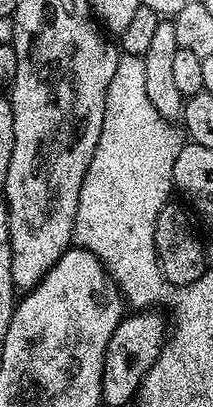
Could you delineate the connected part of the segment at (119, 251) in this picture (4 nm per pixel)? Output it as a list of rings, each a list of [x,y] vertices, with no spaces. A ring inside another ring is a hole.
[[[122,54],[117,60],[117,68],[115,69],[115,77],[111,77],[111,85],[107,89],[107,97],[105,98],[105,112],[103,113],[103,129],[99,133],[99,145],[95,145],[95,157],[91,157],[91,165],[87,169],[87,173],[83,177],[83,189],[79,193],[79,209],[75,213],[75,225],[73,226],[73,243],[82,251],[90,251],[100,263],[105,266],[105,270],[109,272],[117,288],[121,290],[124,302],[129,303],[133,309],[153,309],[161,303],[169,295],[171,290],[170,284],[165,278],[164,271],[161,270],[161,263],[157,259],[157,246],[155,245],[155,221],[165,207],[167,200],[170,198],[171,180],[173,170],[175,169],[175,157],[179,157],[183,146],[183,135],[180,130],[177,131],[172,122],[163,118],[155,109],[155,105],[151,105],[150,98],[147,95],[141,95],[141,75],[143,73],[143,58],[140,55]]]

